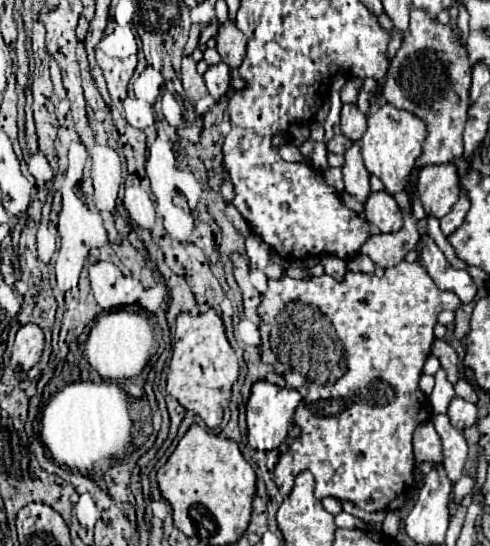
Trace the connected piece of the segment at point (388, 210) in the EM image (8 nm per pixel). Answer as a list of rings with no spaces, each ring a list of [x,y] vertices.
[[[372,192],[364,216],[380,232],[396,232],[402,228],[402,210],[388,192]]]

